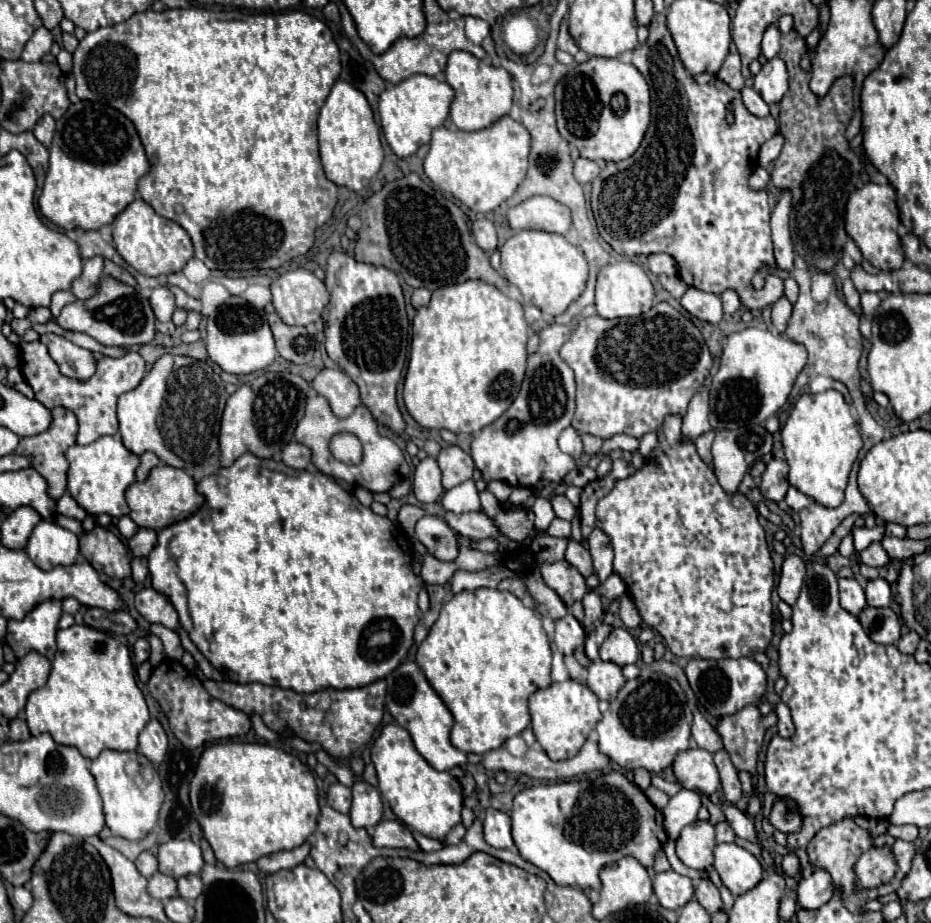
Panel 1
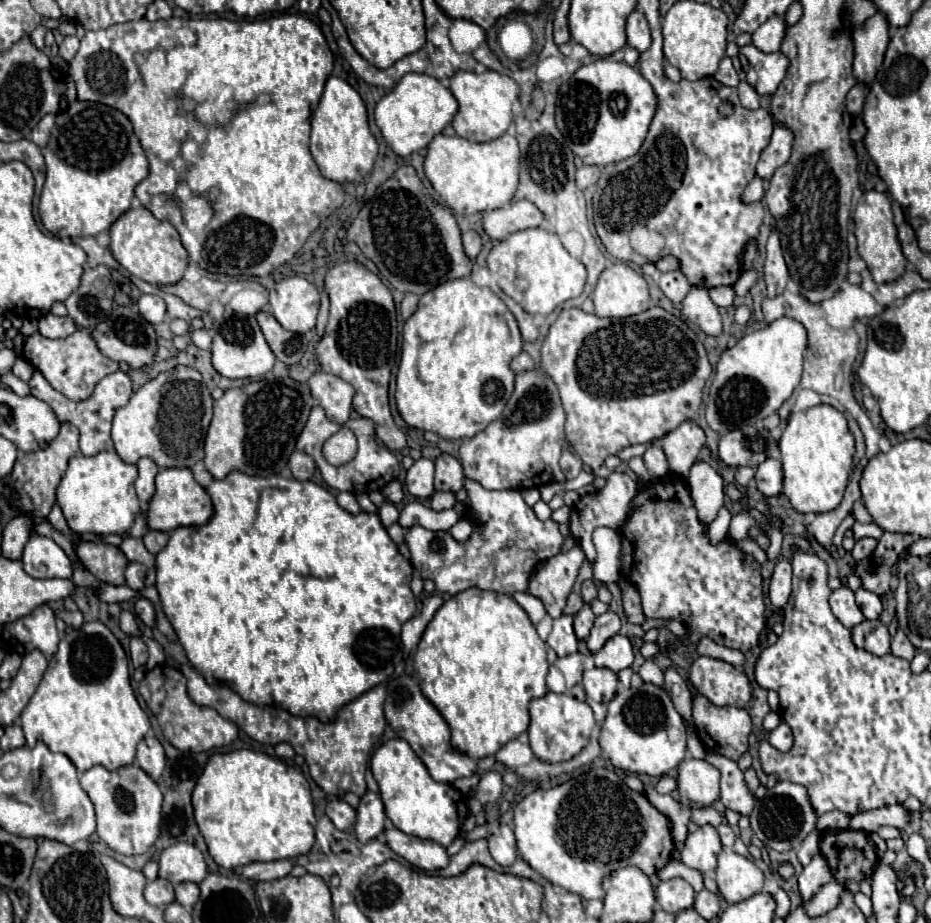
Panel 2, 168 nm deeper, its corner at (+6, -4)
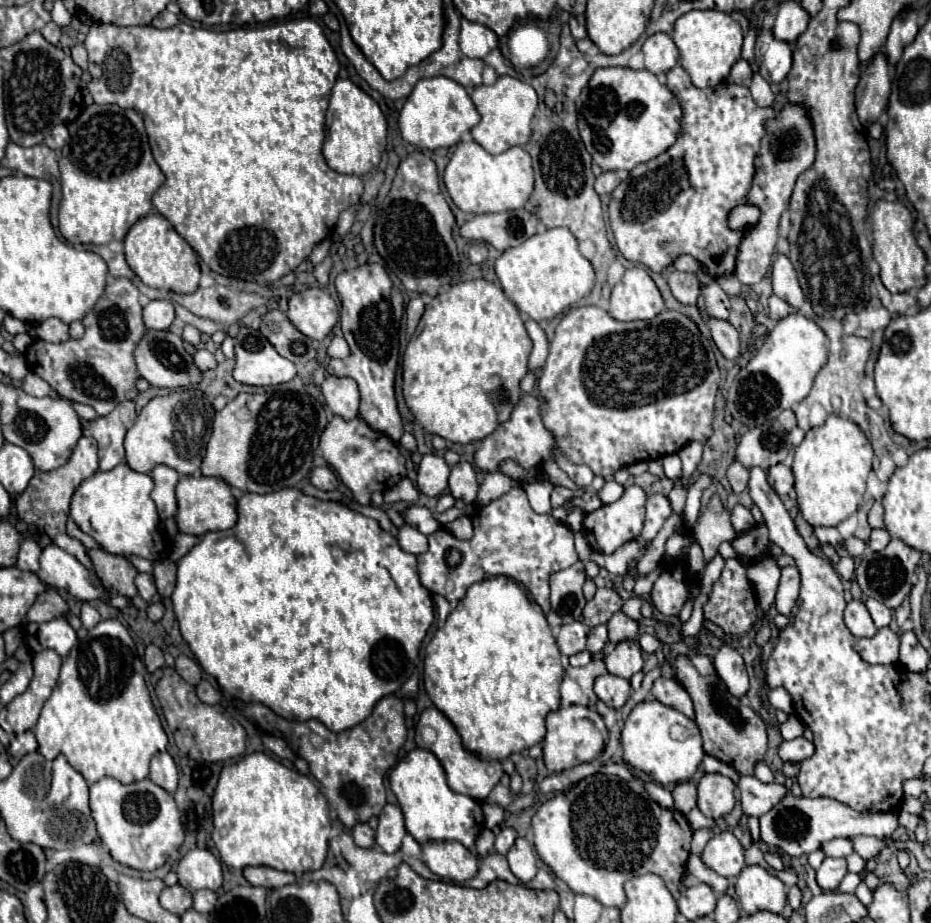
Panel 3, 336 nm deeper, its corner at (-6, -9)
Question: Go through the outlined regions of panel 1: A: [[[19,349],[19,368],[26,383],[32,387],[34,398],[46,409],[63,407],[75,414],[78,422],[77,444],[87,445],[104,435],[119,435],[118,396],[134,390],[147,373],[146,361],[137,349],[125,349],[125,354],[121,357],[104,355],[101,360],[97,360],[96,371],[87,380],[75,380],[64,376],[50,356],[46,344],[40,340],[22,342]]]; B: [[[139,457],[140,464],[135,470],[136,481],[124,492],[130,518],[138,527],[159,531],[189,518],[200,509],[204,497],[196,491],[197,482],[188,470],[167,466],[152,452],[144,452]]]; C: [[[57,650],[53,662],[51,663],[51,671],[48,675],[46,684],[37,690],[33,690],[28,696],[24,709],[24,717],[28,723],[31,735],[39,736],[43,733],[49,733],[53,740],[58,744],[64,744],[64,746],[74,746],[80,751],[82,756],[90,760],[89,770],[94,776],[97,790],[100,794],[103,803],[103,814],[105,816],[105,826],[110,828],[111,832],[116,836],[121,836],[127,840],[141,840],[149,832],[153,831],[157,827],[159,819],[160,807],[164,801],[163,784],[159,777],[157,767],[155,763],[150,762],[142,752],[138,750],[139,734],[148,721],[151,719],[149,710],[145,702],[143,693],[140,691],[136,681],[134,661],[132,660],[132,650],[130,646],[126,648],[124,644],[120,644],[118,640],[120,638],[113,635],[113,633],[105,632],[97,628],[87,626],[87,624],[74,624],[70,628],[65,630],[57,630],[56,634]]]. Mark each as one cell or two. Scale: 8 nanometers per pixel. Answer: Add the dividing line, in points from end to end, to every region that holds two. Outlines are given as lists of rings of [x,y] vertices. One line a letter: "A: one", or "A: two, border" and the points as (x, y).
A: one
B: two, border (161, 463), (143, 480), (136, 481)
C: two, border (137, 749), (126, 751), (108, 747), (90, 760)

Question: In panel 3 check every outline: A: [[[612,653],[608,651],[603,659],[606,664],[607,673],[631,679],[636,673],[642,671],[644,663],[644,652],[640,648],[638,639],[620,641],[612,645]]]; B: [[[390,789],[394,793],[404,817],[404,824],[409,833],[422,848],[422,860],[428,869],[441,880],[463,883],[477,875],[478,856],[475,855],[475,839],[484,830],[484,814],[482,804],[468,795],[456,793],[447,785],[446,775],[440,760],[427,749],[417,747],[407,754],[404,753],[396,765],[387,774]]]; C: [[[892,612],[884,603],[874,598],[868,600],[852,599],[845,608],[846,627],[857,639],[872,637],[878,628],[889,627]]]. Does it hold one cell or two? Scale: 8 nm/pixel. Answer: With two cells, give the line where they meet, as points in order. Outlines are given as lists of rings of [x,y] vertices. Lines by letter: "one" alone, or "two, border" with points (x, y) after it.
A: one
B: two, border (420, 844), (428, 840), (457, 840), (473, 851)
C: two, border (865, 601), (865, 608), (877, 628)

